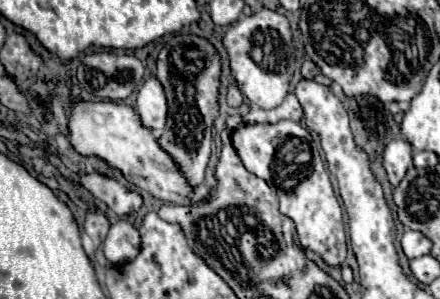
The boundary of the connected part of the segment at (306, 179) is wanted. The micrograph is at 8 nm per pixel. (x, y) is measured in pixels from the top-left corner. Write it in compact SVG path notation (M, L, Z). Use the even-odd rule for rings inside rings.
M315 142L311 146L313 146L313 152L311 152L313 160L309 164L309 170L299 180L299 184L291 192L285 192L283 188L275 188L279 202L281 202L279 210L281 210L281 214L289 216L297 224L299 246L303 250L311 250L311 252L319 254L325 260L325 264L329 264L329 266L341 266L345 262L345 256L347 256L343 212L341 212L341 206L339 206L335 192L333 192L325 164L319 156L319 148L315 146Z

